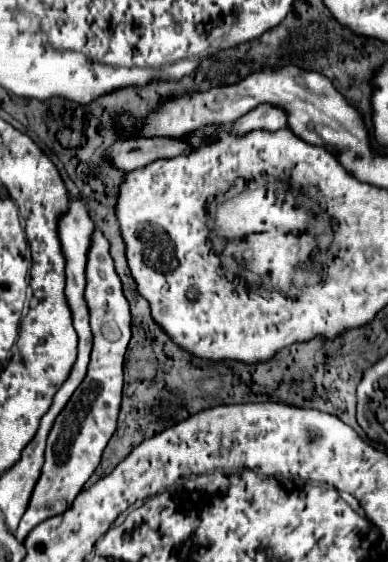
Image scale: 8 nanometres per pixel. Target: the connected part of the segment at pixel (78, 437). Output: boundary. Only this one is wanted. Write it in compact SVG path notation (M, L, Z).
M100 231L94 233L94 247L90 249L90 261L86 265L86 301L94 333L94 349L88 365L88 375L74 391L50 431L42 475L34 487L30 505L16 529L18 541L24 541L24 537L38 523L58 513L64 513L72 505L84 483L98 467L102 451L112 433L116 431L116 419L122 399L122 365L130 341L130 307L122 293L120 277L114 269L110 243Z

